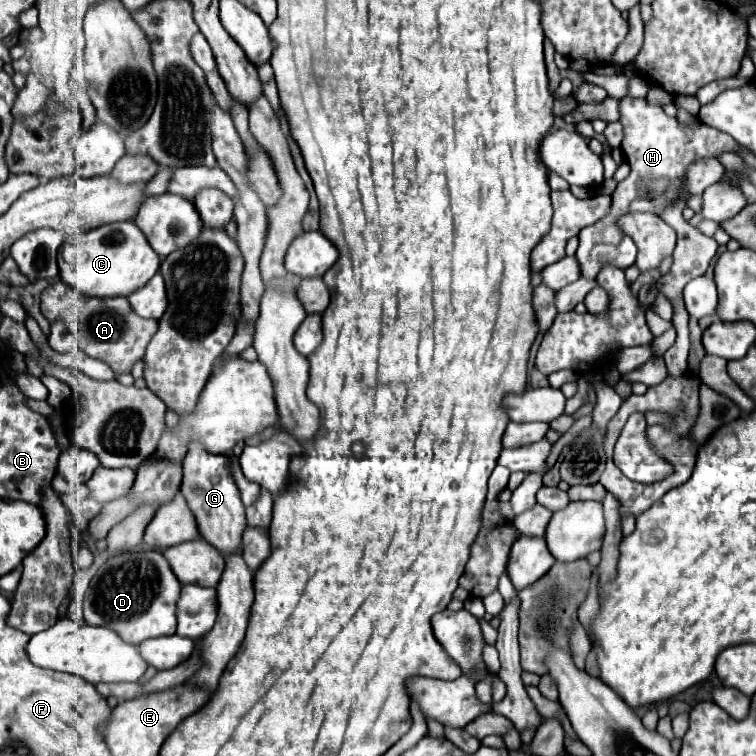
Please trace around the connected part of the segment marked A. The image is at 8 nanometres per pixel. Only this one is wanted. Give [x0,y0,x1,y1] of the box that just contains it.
[42,281,158,373]

